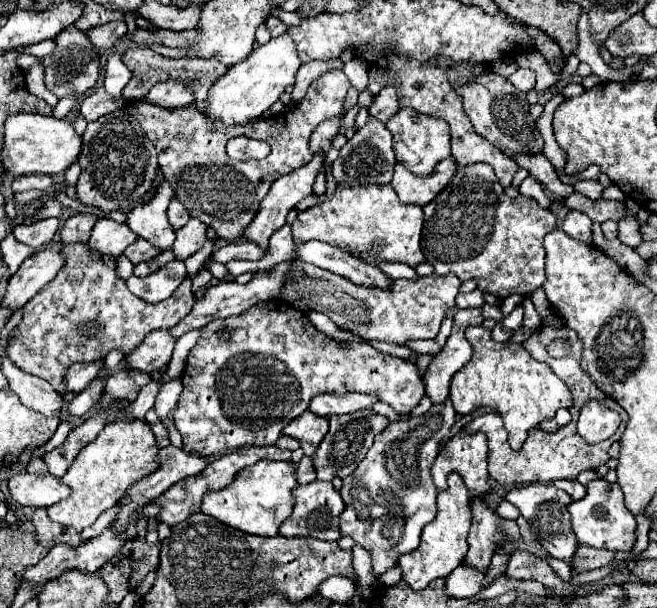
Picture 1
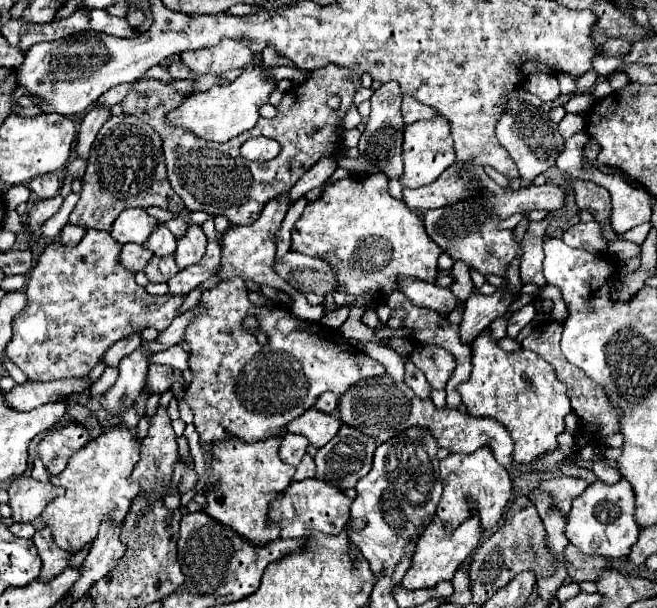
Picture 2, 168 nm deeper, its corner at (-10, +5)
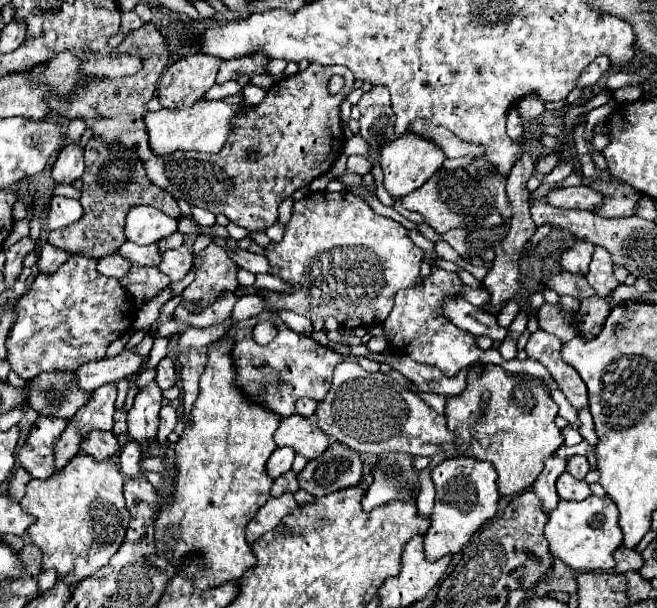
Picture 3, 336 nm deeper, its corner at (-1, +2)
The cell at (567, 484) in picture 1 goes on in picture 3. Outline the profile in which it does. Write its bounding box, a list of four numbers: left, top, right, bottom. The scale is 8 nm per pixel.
[567,455,591,479]

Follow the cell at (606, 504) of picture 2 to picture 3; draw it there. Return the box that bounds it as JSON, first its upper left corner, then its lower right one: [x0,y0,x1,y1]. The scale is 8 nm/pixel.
[545,497,623,571]

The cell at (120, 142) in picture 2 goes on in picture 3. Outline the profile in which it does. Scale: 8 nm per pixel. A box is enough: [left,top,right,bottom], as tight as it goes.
[49,137,181,259]

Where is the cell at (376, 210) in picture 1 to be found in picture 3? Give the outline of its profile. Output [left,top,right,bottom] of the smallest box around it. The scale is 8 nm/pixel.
[265,189,423,327]

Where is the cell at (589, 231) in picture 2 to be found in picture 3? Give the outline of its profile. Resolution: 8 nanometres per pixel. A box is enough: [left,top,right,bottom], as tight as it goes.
[561,241,595,277]

